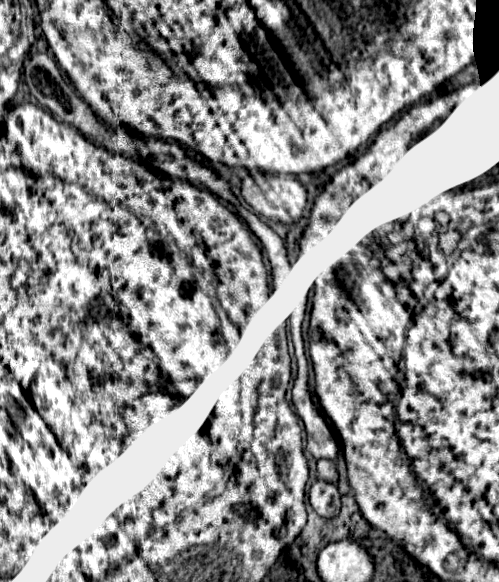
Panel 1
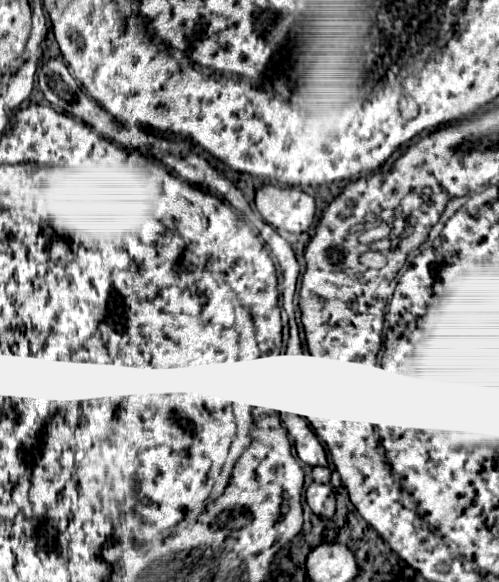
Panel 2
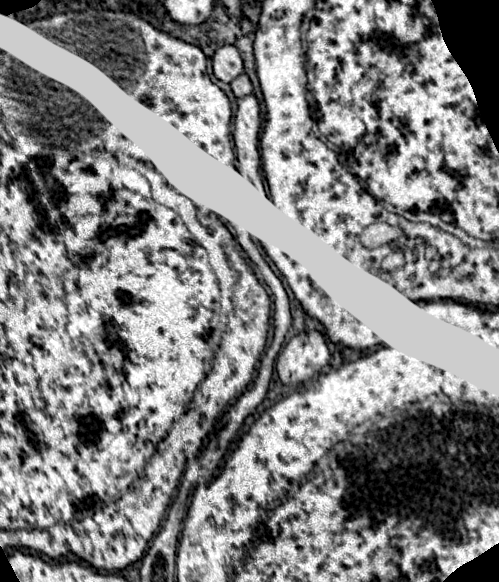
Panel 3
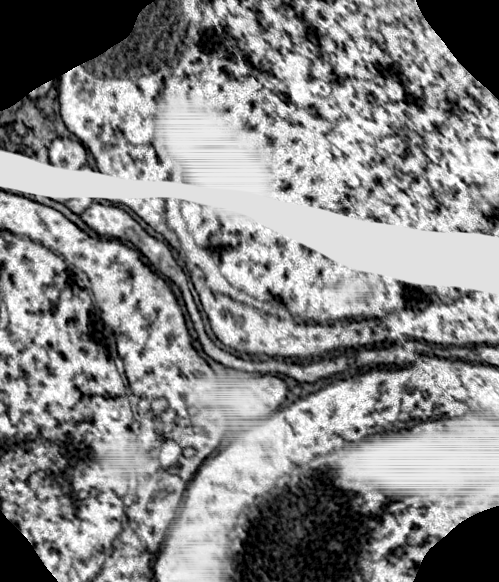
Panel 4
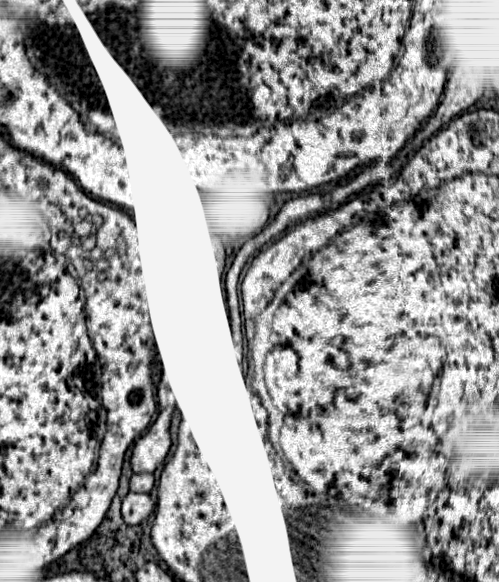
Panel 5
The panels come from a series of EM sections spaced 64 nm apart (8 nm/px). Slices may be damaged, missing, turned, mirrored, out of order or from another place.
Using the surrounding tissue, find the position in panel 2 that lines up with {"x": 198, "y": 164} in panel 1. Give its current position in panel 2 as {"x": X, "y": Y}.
{"x": 215, "y": 165}

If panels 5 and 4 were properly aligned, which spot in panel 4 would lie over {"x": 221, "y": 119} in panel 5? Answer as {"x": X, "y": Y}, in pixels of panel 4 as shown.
{"x": 299, "y": 483}

